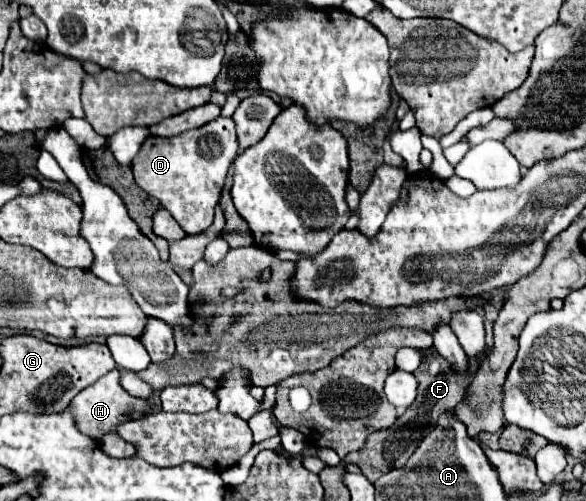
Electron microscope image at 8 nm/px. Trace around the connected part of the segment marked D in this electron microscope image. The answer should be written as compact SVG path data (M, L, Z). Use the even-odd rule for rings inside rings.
M216 118L202 128L186 130L180 136L148 136L132 160L136 184L166 208L186 234L205 231L214 218L226 172L238 154L238 138L232 118Z

